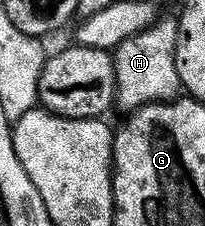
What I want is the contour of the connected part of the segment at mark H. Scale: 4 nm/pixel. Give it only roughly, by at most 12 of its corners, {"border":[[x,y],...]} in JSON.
{"border":[[175,16],[113,50],[113,104],[127,115],[182,86]]}

